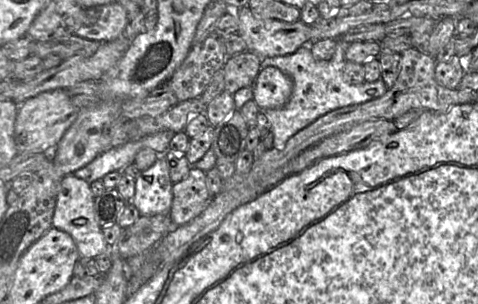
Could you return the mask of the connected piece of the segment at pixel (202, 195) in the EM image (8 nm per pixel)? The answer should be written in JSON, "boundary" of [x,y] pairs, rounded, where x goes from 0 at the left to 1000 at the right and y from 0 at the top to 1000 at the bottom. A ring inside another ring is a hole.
{"boundary":[[[404,546],[381,595],[364,602],[360,635],[362,655],[354,711],[362,743],[387,740],[421,707],[444,651],[433,618],[431,566]]]}

